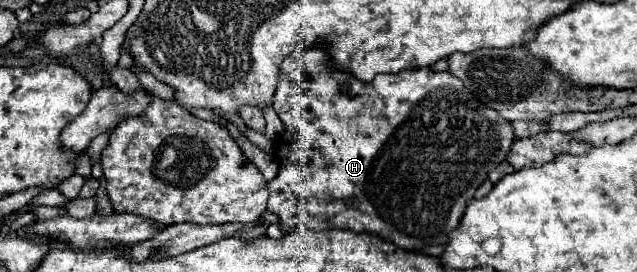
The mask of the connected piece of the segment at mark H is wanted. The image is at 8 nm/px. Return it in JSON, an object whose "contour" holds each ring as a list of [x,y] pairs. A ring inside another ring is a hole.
{"contour":[[[322,48],[314,50],[302,50],[294,52],[282,63],[282,76],[274,94],[274,110],[280,116],[280,120],[286,126],[286,134],[282,136],[282,150],[287,153],[276,153],[280,170],[274,180],[268,182],[270,200],[268,200],[268,212],[276,212],[280,216],[282,232],[288,234],[296,228],[312,228],[312,230],[352,230],[356,234],[368,232],[376,234],[388,242],[394,242],[396,246],[404,250],[418,250],[426,244],[446,244],[448,232],[452,232],[464,210],[466,202],[474,196],[478,184],[488,178],[488,172],[494,170],[500,162],[504,162],[512,142],[514,132],[512,124],[504,120],[496,110],[486,108],[486,104],[478,102],[450,72],[432,72],[430,68],[416,68],[416,70],[402,70],[398,74],[378,74],[372,82],[360,82],[350,74],[342,72],[328,72],[326,68],[326,52]]]}

